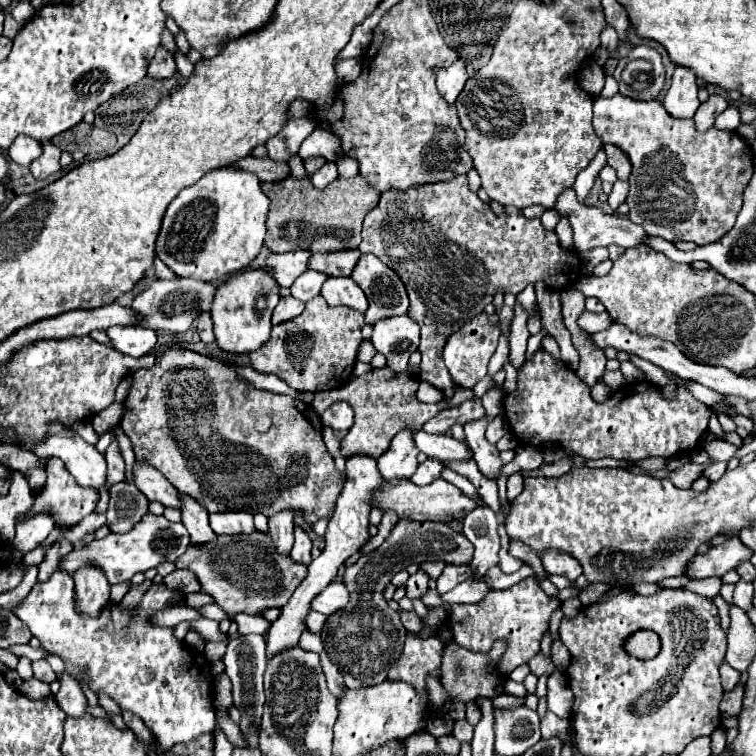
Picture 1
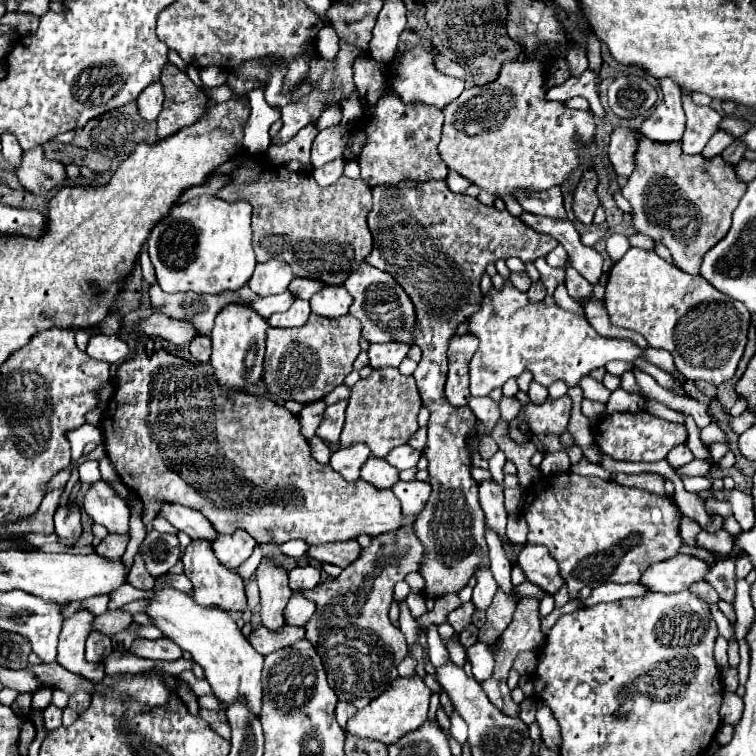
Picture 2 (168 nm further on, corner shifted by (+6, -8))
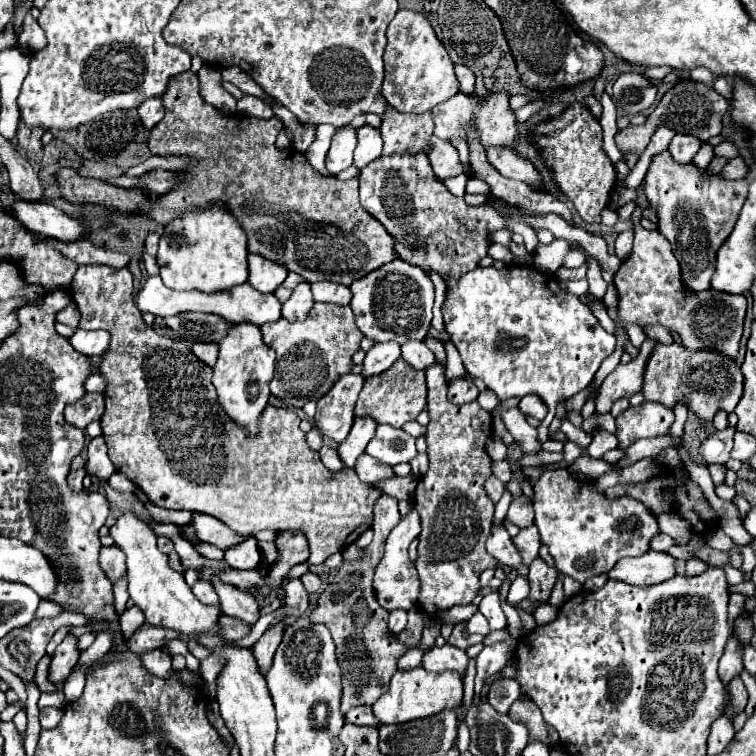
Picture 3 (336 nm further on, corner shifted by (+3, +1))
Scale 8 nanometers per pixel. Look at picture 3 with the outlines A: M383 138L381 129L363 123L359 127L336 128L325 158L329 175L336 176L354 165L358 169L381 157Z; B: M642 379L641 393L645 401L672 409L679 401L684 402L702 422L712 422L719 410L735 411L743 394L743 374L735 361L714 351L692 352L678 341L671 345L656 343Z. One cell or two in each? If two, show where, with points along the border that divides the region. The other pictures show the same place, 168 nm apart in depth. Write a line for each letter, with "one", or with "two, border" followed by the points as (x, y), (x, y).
A: two, border (355, 129), (355, 146), (352, 153), (353, 164)
B: one

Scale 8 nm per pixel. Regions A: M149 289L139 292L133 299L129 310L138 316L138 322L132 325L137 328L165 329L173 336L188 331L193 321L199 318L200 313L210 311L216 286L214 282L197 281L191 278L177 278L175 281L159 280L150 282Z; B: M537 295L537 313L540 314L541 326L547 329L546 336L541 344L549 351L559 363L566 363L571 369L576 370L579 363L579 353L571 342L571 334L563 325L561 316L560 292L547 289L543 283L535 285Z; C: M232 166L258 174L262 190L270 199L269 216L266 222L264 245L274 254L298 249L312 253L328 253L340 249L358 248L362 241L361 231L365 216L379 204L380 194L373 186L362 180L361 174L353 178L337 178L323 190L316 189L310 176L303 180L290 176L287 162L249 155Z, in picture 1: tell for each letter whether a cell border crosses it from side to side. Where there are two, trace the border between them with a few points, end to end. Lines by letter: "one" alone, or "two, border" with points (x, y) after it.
A: one
B: two, border (550, 334), (558, 344), (559, 355), (564, 362)
C: two, border (290, 176), (280, 181), (262, 182)

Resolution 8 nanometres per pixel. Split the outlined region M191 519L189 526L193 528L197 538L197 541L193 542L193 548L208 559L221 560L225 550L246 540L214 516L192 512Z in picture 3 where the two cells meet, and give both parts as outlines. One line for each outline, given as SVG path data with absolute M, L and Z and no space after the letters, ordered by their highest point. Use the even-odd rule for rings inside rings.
M192 512L191 519L189 526L193 528L197 541L207 542L223 551L246 540L246 538L238 536L236 532L232 531L220 520L217 520L217 518L214 518L214 516Z
M195 541L193 542L193 548L198 554L208 559L221 560L224 556L224 551L222 549L216 548L207 542Z

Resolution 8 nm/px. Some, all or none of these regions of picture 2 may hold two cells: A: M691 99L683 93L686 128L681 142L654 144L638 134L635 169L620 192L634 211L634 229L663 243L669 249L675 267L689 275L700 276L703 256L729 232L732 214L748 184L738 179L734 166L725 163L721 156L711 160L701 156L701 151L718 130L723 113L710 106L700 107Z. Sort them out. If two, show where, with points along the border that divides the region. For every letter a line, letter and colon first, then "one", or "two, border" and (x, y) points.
A: two, border (680, 142), (679, 147), (687, 154), (700, 154)

